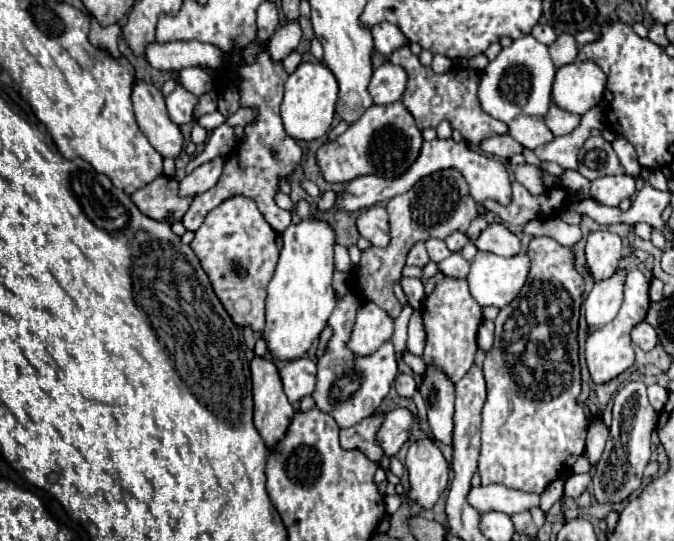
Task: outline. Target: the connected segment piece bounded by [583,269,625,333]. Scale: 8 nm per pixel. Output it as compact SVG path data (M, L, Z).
M617 271L611 279L595 283L593 291L585 299L585 319L587 319L587 333L593 333L605 327L617 315L621 307L625 285L625 271Z

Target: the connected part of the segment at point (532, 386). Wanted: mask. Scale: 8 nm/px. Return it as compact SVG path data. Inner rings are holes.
M533 237L525 253L531 259L531 269L529 269L527 281L525 281L521 293L505 309L499 311L499 315L495 319L495 343L493 343L491 351L487 353L485 363L483 363L483 375L485 375L485 381L487 381L487 403L483 407L483 425L481 425L479 477L481 477L481 485L499 483L499 485L505 485L505 487L511 487L511 489L521 489L521 491L527 491L527 493L541 495L549 483L553 483L561 475L569 473L573 463L585 451L585 433L587 433L589 421L585 417L583 407L577 403L577 397L579 397L579 391L581 391L581 375L579 375L581 369L579 369L579 359L577 359L577 349L579 349L577 347L577 323L579 323L579 307L581 307L581 295L585 291L585 283L583 283L583 275L575 269L573 247L563 247L551 237ZM541 365L549 365L549 369L541 371Z

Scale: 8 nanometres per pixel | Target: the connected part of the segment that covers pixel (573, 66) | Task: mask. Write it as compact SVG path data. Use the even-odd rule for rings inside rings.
M573 61L555 73L551 101L569 113L585 115L605 93L605 73L593 61Z

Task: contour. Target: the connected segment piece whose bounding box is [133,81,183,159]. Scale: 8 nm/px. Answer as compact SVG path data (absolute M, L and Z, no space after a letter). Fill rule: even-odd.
M137 81L133 87L133 107L137 125L153 149L161 153L161 157L177 159L183 149L183 133L179 125L169 119L161 91L151 83Z

